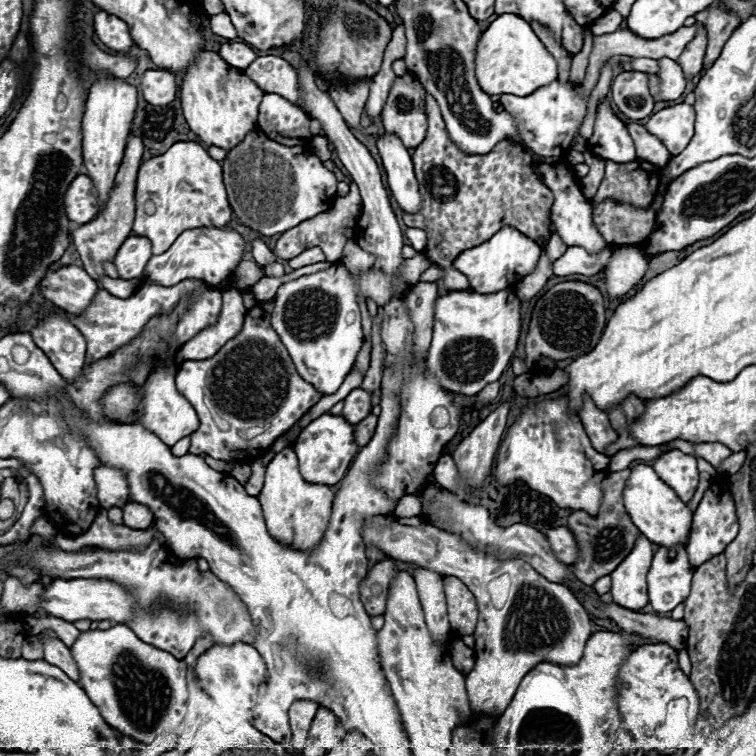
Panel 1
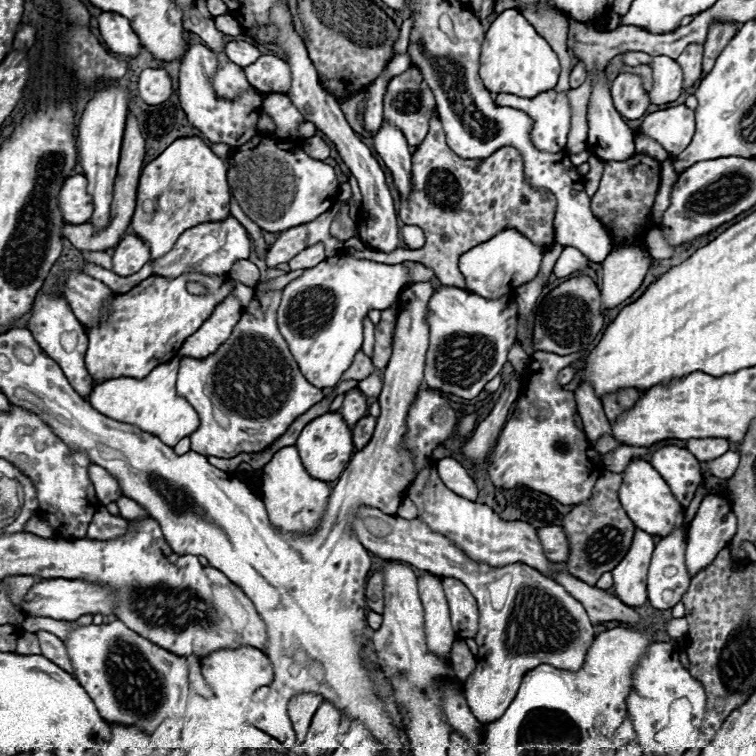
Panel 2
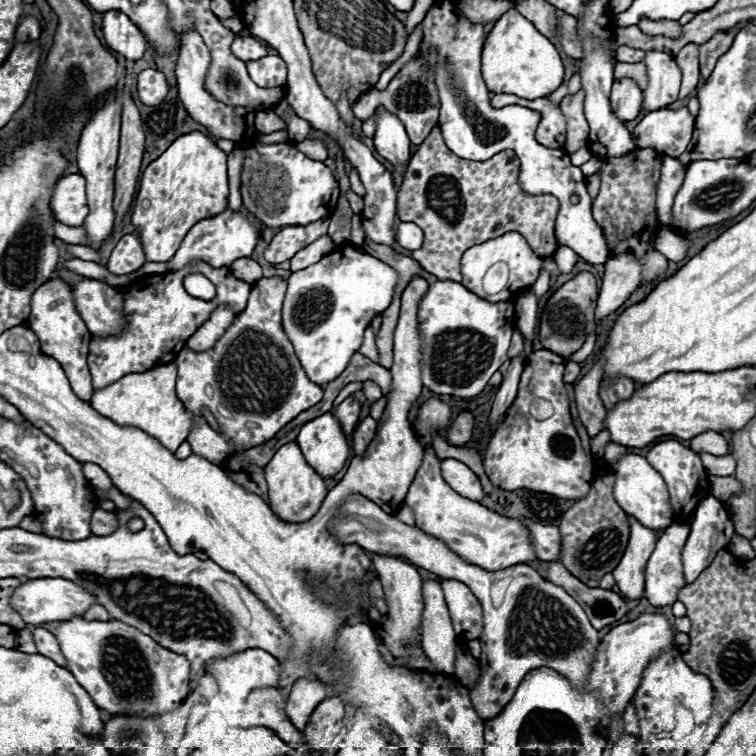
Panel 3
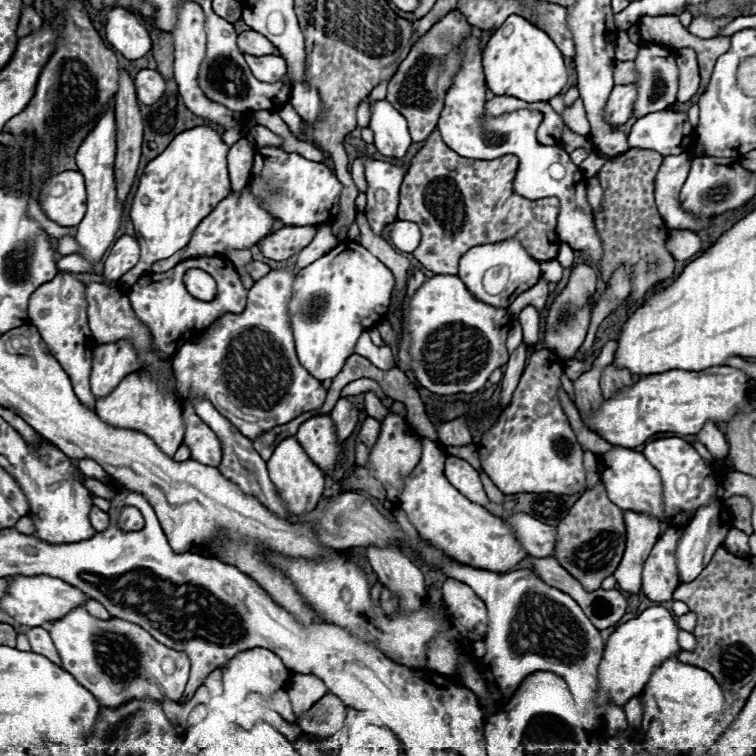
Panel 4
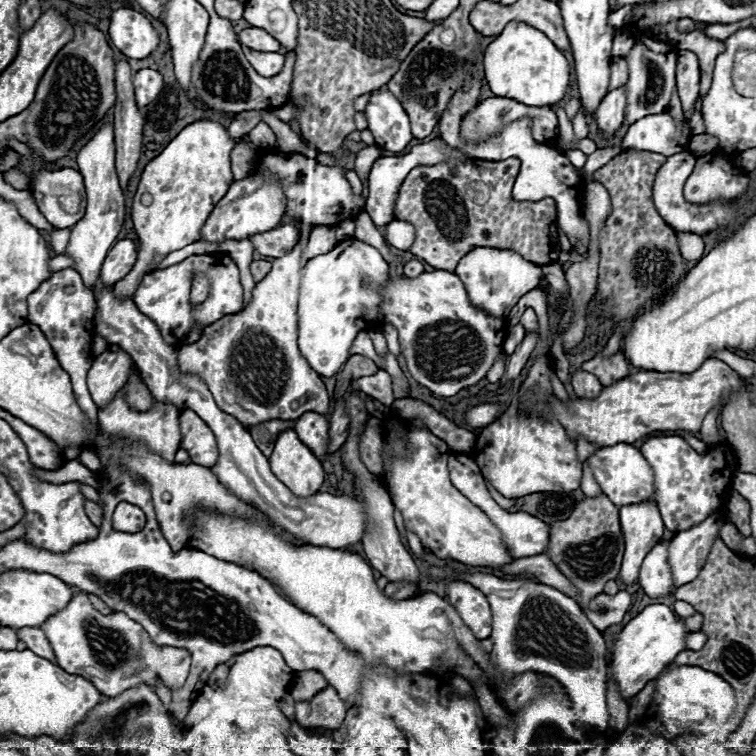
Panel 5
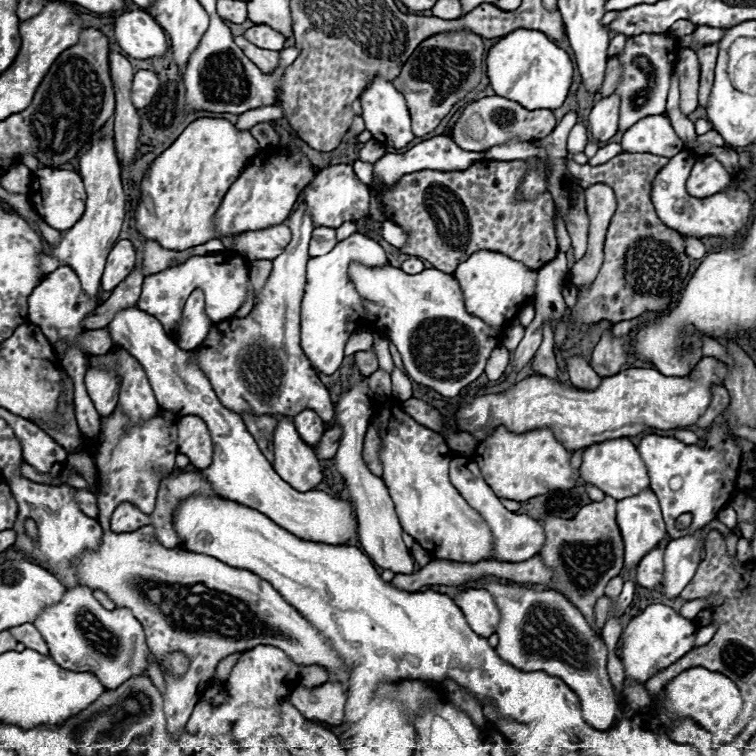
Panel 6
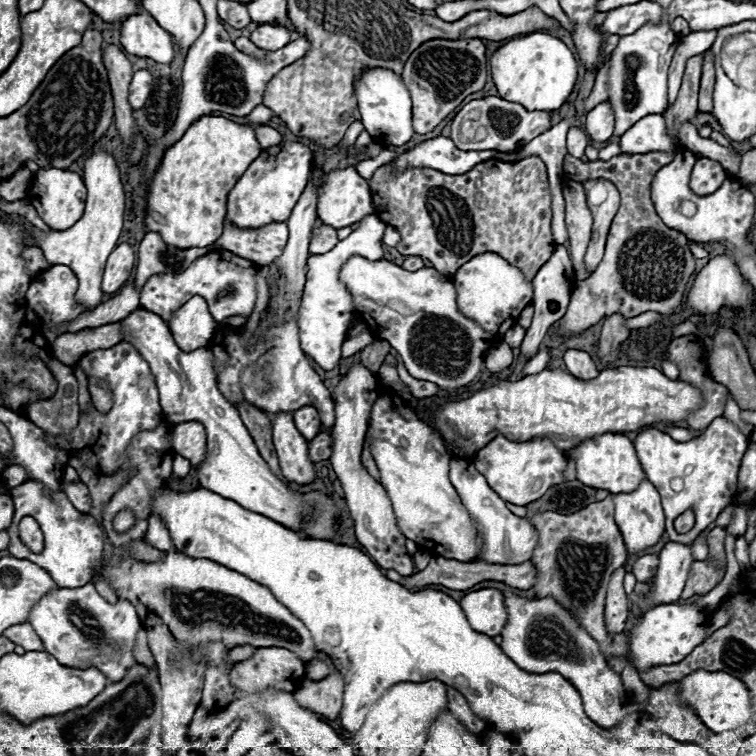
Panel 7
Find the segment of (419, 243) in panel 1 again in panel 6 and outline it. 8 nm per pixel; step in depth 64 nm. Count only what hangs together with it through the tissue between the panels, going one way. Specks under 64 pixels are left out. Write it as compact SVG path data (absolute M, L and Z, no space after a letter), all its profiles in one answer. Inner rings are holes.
M384 222L382 224L382 238L388 242L388 244L392 244L392 246L396 246L396 248L402 248L404 244L406 244L406 232L400 228L400 226L396 226L396 224L392 224L392 222Z

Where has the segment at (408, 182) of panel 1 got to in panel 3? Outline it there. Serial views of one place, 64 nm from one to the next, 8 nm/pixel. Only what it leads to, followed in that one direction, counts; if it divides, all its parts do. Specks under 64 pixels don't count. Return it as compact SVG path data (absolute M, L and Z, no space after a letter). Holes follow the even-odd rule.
M382 108L376 118L374 148L394 166L406 164L410 158L410 140L404 130L404 124L396 114L388 112L386 108Z

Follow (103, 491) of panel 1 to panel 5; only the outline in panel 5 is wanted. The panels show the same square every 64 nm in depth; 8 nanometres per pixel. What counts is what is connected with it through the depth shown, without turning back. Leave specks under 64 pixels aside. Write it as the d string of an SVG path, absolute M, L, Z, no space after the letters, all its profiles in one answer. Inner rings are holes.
M82 450L80 462L82 462L88 470L92 470L92 472L100 472L100 460L98 460L98 456L96 456L94 450Z

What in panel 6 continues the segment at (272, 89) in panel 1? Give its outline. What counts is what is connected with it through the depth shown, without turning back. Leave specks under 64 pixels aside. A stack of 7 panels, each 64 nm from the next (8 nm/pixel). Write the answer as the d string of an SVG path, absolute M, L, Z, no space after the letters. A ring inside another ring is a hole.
M244 36L234 38L236 44L244 50L244 54L262 70L262 72L272 72L278 64L278 52L272 50L264 50L264 48L256 48L254 44L250 44Z

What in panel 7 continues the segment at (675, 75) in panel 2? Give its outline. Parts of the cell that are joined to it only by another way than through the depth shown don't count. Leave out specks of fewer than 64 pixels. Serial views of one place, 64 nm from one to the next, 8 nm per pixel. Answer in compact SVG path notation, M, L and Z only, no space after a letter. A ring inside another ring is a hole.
M658 22L658 24L644 24L634 34L622 36L618 46L608 54L608 102L614 110L614 138L622 136L636 120L648 116L648 114L662 114L668 104L668 66L672 60L672 54L678 46L680 38L672 30L670 22Z

